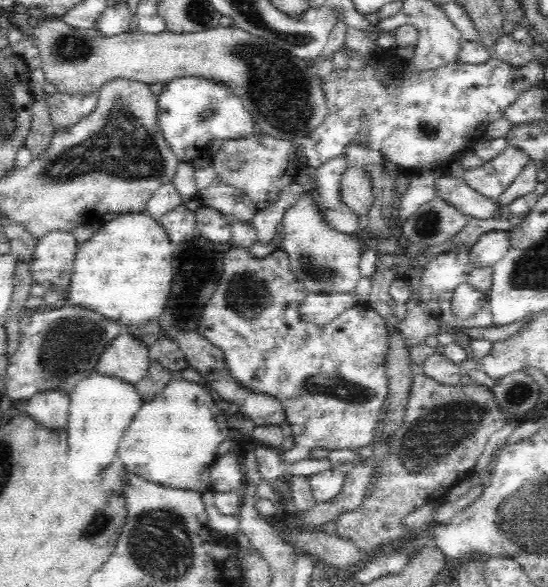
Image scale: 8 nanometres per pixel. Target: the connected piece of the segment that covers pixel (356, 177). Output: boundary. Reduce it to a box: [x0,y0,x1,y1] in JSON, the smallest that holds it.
[340,167,373,215]

